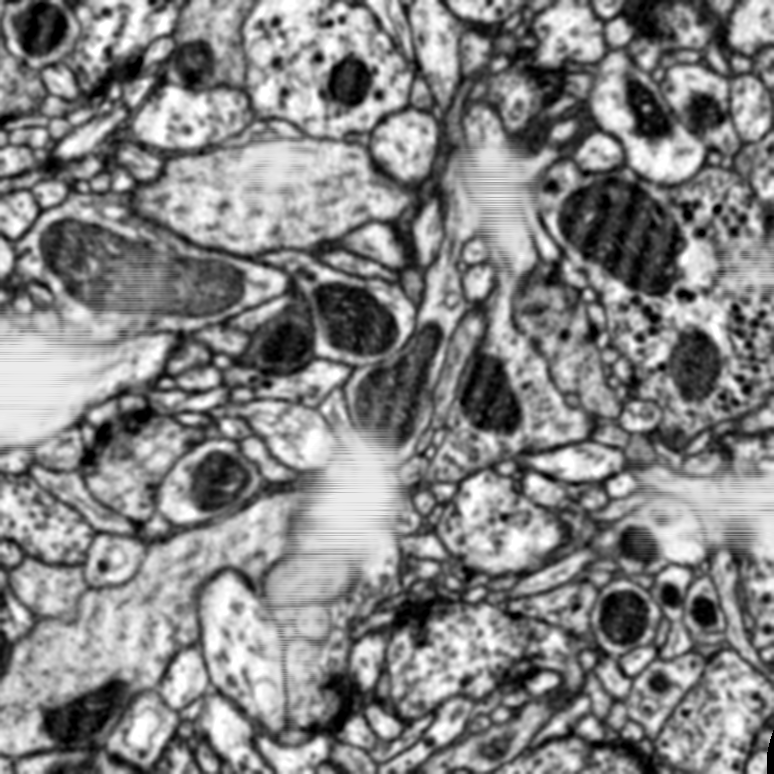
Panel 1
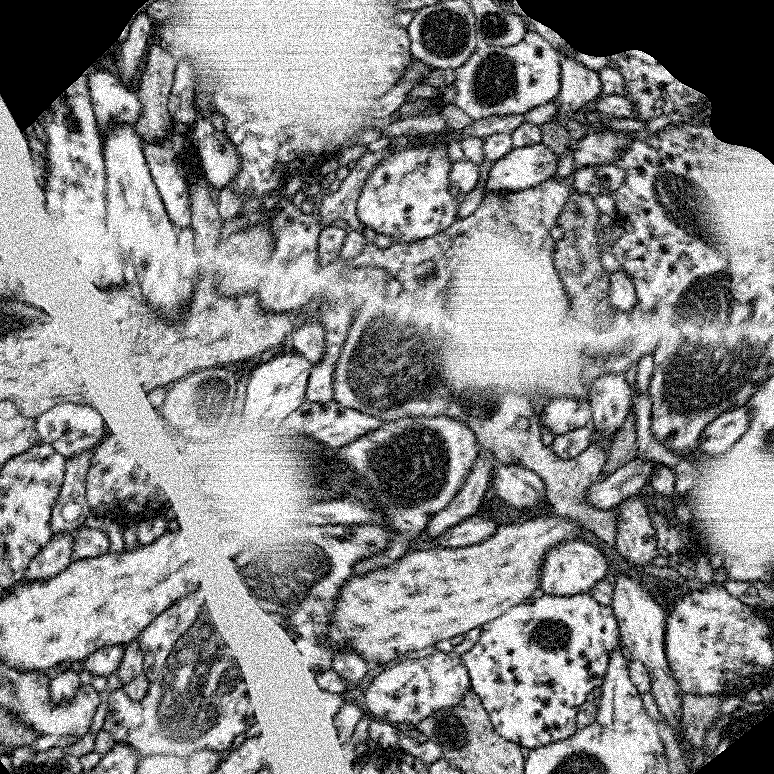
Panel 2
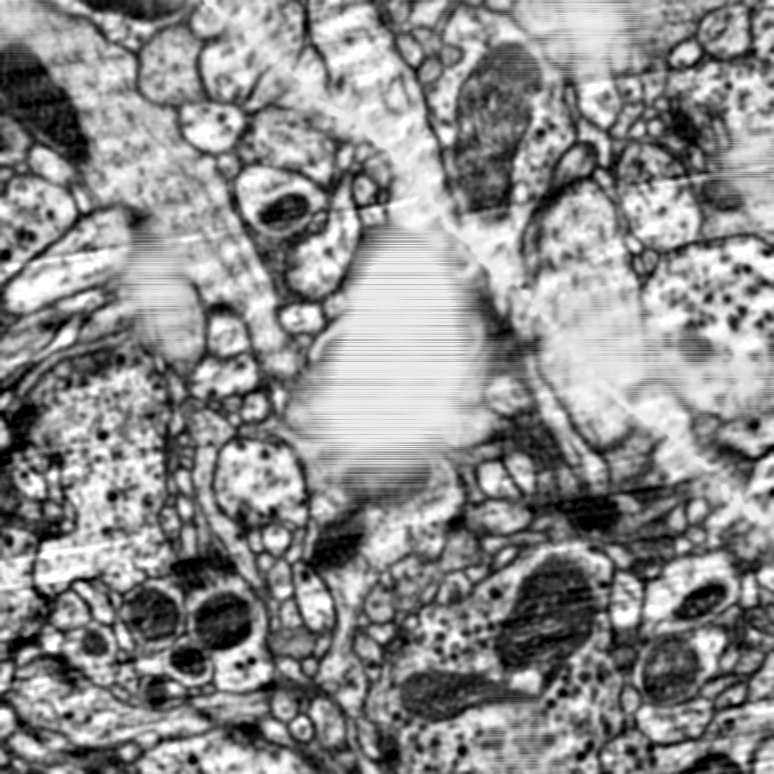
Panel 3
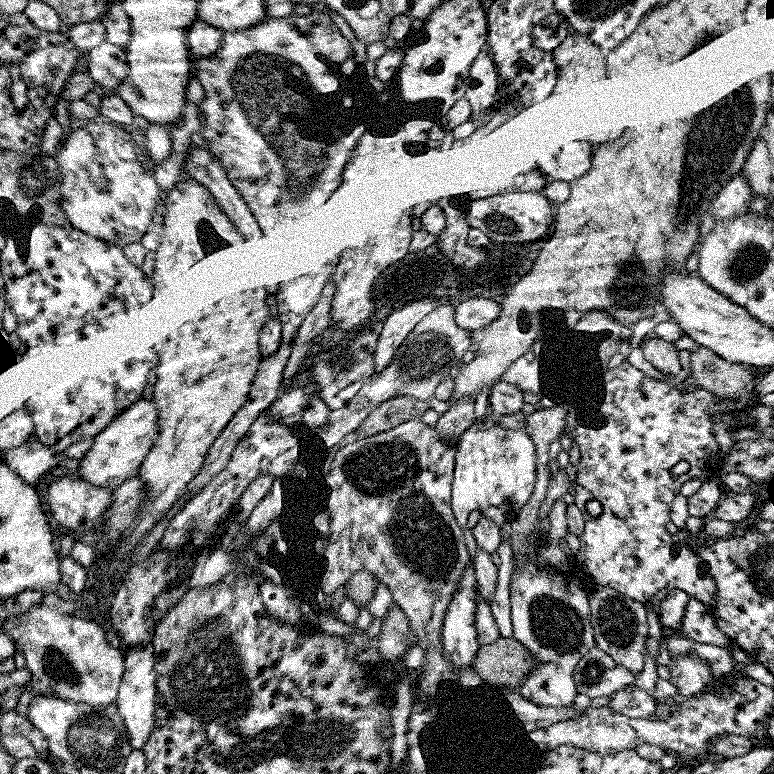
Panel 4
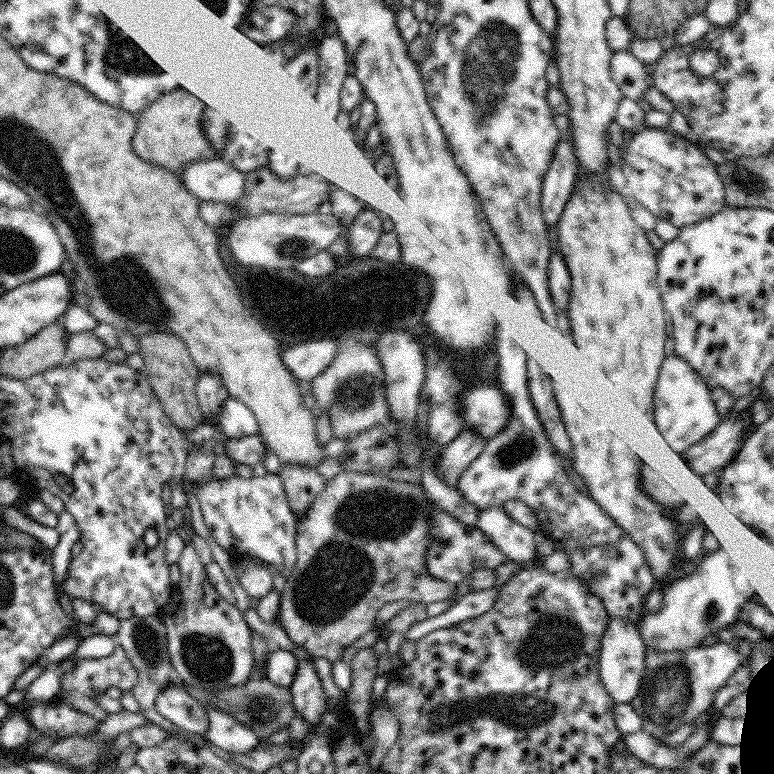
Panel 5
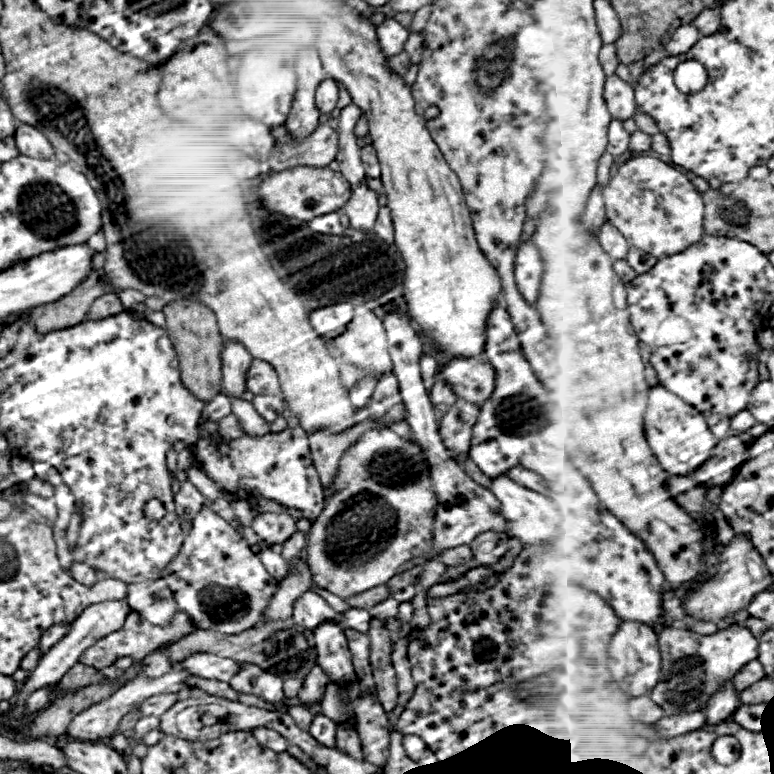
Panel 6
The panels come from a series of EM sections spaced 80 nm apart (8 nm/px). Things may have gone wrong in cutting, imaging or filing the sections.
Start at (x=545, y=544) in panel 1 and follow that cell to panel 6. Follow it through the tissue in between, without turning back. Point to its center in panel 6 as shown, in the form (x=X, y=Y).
(x=277, y=467)

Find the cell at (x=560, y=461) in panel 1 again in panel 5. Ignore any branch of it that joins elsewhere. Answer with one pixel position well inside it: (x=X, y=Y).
(x=307, y=700)

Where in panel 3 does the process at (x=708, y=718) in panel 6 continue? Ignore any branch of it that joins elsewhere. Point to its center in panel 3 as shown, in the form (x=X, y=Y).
(x=667, y=725)

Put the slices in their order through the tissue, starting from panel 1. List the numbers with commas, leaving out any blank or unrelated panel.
1, 2, 3, 4, 5, 6

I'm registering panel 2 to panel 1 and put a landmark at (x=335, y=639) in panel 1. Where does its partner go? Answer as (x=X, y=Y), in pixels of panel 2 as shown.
(x=217, y=200)

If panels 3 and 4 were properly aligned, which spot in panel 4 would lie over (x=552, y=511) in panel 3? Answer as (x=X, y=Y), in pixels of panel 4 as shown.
(x=221, y=539)

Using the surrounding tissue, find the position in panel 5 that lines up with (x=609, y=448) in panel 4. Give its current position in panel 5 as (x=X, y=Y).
(x=135, y=469)

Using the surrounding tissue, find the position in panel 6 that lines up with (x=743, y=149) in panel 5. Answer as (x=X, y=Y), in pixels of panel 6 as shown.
(x=724, y=172)

